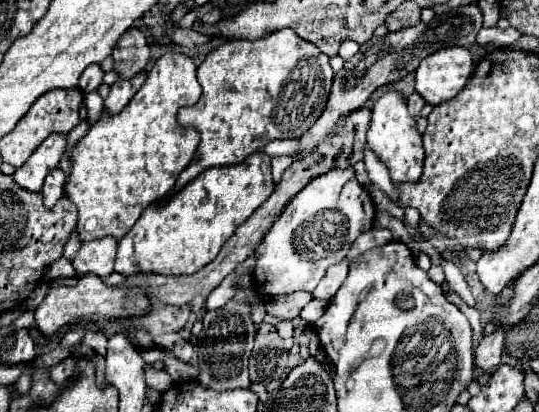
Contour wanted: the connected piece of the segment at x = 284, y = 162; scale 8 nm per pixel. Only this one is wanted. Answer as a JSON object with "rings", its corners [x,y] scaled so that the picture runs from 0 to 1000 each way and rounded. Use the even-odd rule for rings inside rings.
{"rings":[[[510,379],[510,383],[506,383],[506,442],[510,442],[510,447],[518,442],[525,413],[544,398],[544,388],[547,388],[544,379]]]}

